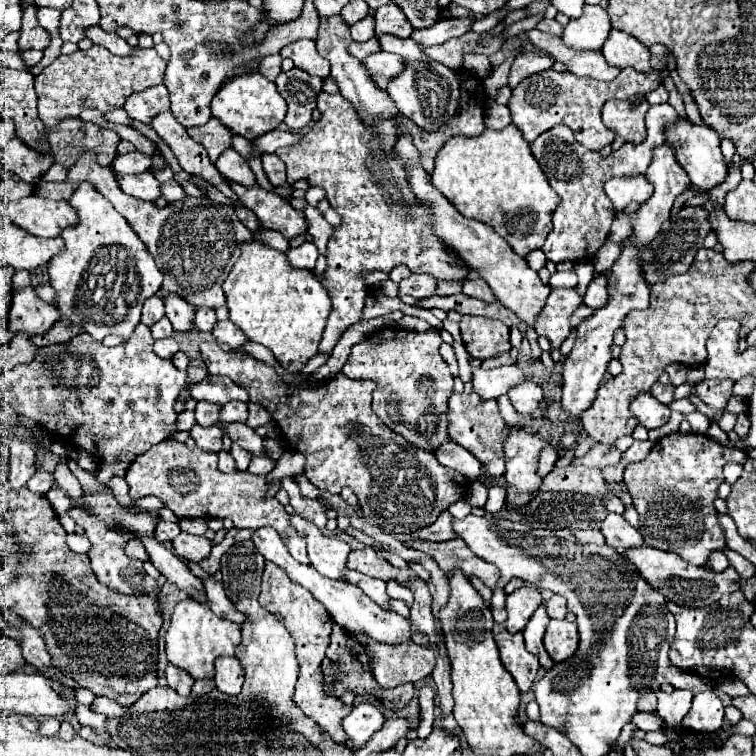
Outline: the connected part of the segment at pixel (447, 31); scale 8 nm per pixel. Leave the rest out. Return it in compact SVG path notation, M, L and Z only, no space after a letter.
M468 14L464 18L444 18L440 22L436 22L432 28L414 30L412 38L424 46L444 44L444 42L448 42L448 38L458 38L458 36L470 32L474 22L476 22L474 14Z

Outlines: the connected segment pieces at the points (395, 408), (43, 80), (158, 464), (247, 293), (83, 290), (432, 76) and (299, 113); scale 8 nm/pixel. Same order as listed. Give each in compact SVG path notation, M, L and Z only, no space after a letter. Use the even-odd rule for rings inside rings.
M384 326L378 332L374 332L372 336L364 338L360 344L352 346L348 362L342 368L342 372L348 378L374 380L378 384L378 388L374 392L372 410L378 414L378 418L384 424L388 424L390 430L404 436L414 446L420 446L422 450L430 450L430 452L434 452L442 442L450 440L448 430L446 430L448 420L444 414L448 412L448 398L452 394L454 380L450 376L448 364L442 360L440 352L438 352L440 344L442 344L442 338L440 338L440 332L436 328L432 328L428 332L408 332L404 328Z
M94 44L88 52L78 50L70 56L58 56L36 78L36 94L40 100L40 120L52 128L64 118L76 118L86 108L98 108L102 114L122 108L132 92L146 90L164 80L166 64L154 48L132 48L128 56L116 56L104 46Z
M168 438L156 446L152 446L148 452L138 454L136 460L130 464L126 472L126 482L130 486L128 494L136 502L144 496L156 496L160 498L178 518L230 518L236 528L262 528L262 526L272 526L282 538L286 538L286 546L292 554L294 560L298 562L310 562L306 554L306 540L300 536L294 526L290 524L290 516L286 514L284 506L276 498L268 498L268 482L266 476L252 476L250 472L234 472L234 474L224 474L216 466L216 454L204 452L202 448L188 448L186 444L176 442L174 438Z
M258 240L240 244L240 250L242 254L224 282L230 320L250 342L272 350L284 370L300 372L318 354L318 344L332 310L330 296L310 270L292 268L284 252Z
M88 182L78 186L70 204L78 212L80 222L62 232L66 250L48 262L50 286L56 290L54 302L62 316L82 324L96 340L108 334L128 338L140 322L144 300L162 286L162 272L130 224Z
M408 62L404 64L404 70L388 82L388 94L396 102L398 110L416 122L422 130L440 130L448 124L448 120L458 110L460 100L460 84L452 70L448 70L444 64L438 62Z
M292 68L288 72L282 72L276 78L276 86L280 96L288 104L288 112L284 118L284 124L288 126L288 130L298 132L306 128L312 120L316 98L322 90L322 78L310 76L300 68Z

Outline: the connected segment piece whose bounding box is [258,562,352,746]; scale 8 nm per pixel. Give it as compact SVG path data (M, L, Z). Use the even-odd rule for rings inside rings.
M266 562L264 574L262 574L262 592L258 596L258 602L264 610L268 610L272 616L276 616L284 628L290 632L290 636L294 638L296 644L296 656L300 662L300 672L298 672L298 684L296 684L296 692L294 692L294 702L300 706L300 710L316 720L316 724L336 742L340 742L342 746L348 744L348 736L344 734L340 722L344 718L344 714L348 714L348 710L352 710L352 706L344 706L340 702L340 698L336 696L328 696L324 692L324 676L320 670L320 662L324 658L326 648L330 646L330 632L332 632L332 618L330 614L324 610L324 606L302 586L292 584L292 580L286 576L286 572L272 564Z

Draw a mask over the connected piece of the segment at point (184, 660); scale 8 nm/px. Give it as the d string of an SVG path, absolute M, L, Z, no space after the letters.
M186 598L178 602L172 614L172 624L166 632L166 654L174 666L188 672L194 680L214 678L214 660L220 656L234 656L240 640L240 628L236 624L218 618L206 604Z

